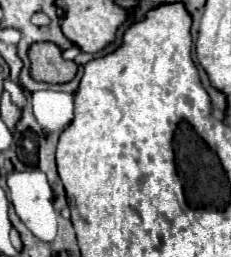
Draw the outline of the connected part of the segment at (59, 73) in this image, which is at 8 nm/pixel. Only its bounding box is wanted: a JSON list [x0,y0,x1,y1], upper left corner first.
[28,42,78,84]

